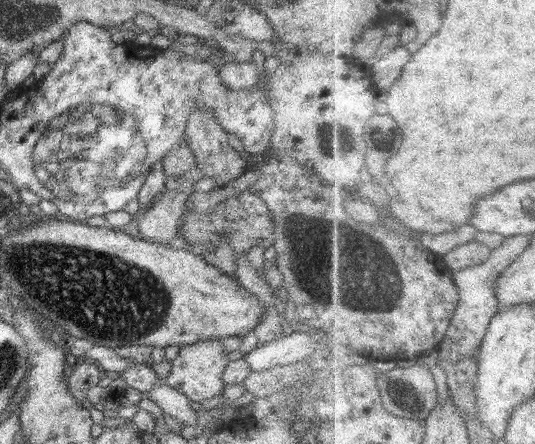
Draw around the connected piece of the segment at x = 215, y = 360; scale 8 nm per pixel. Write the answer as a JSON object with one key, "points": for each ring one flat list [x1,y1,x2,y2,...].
{"points":[[220,339,203,340,188,346,180,346,178,356,171,361,171,370,165,383,184,393,191,401,205,401,221,395,224,383,222,375,230,358]]}

